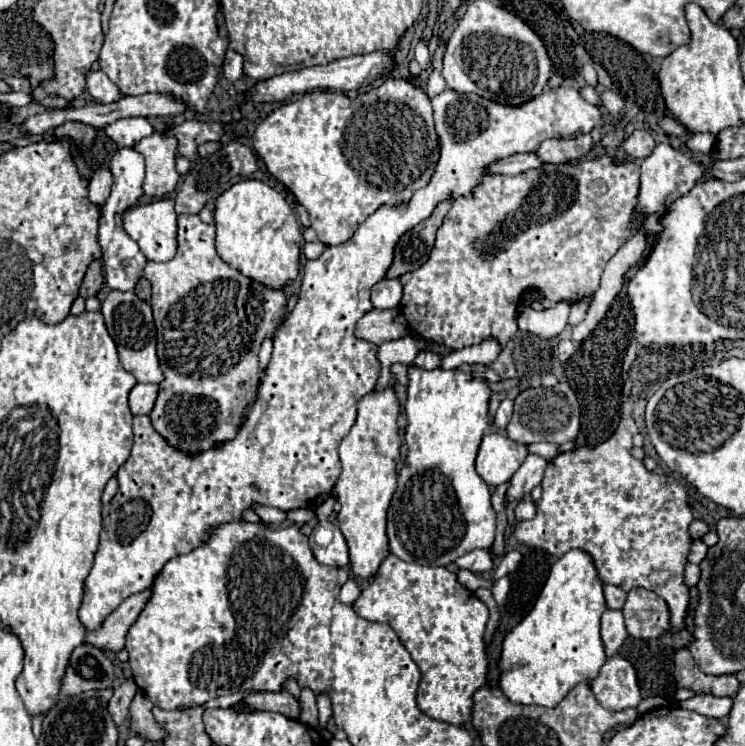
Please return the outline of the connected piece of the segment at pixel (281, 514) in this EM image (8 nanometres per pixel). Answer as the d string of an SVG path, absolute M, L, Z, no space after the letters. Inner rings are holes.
M254 506L254 512L260 516L260 520L264 524L276 524L276 526L280 526L282 522L286 522L286 512L284 510L278 510L278 508Z

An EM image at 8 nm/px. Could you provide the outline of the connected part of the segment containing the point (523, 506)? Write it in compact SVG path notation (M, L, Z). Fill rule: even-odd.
M520 500L516 506L516 520L530 520L534 518L534 512L536 512L536 506L532 500Z

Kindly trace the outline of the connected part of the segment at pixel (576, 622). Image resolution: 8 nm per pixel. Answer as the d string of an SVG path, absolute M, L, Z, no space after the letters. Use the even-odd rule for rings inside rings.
M582 550L566 552L552 568L550 576L524 620L504 638L498 660L500 688L516 704L538 704L554 708L580 682L590 682L606 662L600 638L600 616L606 610L602 582L596 568Z

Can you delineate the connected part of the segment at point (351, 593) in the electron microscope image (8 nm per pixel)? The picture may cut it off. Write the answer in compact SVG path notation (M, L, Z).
M348 580L348 582L340 588L340 592L338 592L336 600L340 600L342 604L354 604L354 600L356 600L358 596L360 596L358 584L356 584L354 580Z

